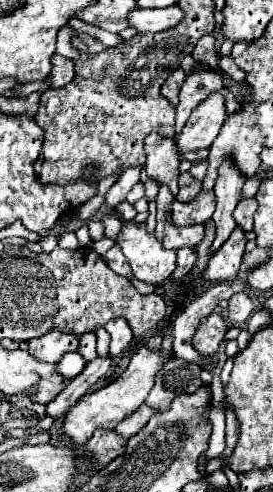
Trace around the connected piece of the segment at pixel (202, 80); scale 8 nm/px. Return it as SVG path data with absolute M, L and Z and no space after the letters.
M195 63L193 71L187 75L185 83L181 87L179 93L179 105L177 105L177 133L181 133L185 121L189 119L191 111L213 91L223 87L223 79L221 75L213 69L207 67L205 63Z

